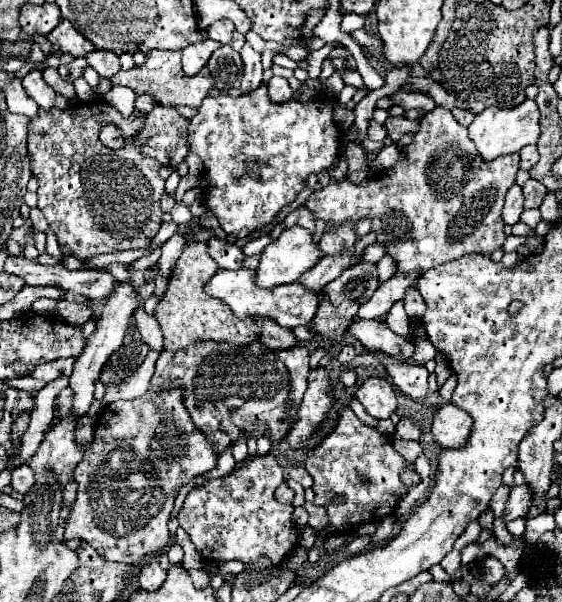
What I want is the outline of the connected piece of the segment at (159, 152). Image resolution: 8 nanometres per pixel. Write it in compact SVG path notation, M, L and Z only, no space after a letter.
M154 106L154 110L146 116L146 124L134 136L134 144L140 148L140 154L156 158L162 166L176 168L184 156L186 148L186 124L176 110L168 106Z

